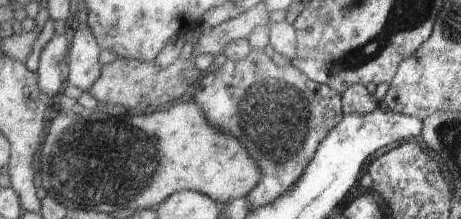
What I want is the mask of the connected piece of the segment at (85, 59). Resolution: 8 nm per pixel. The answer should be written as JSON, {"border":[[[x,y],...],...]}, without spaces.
{"border":[[[74,24],[75,34],[69,46],[69,75],[67,81],[82,91],[89,91],[101,75],[100,47],[91,28],[85,24]]]}

